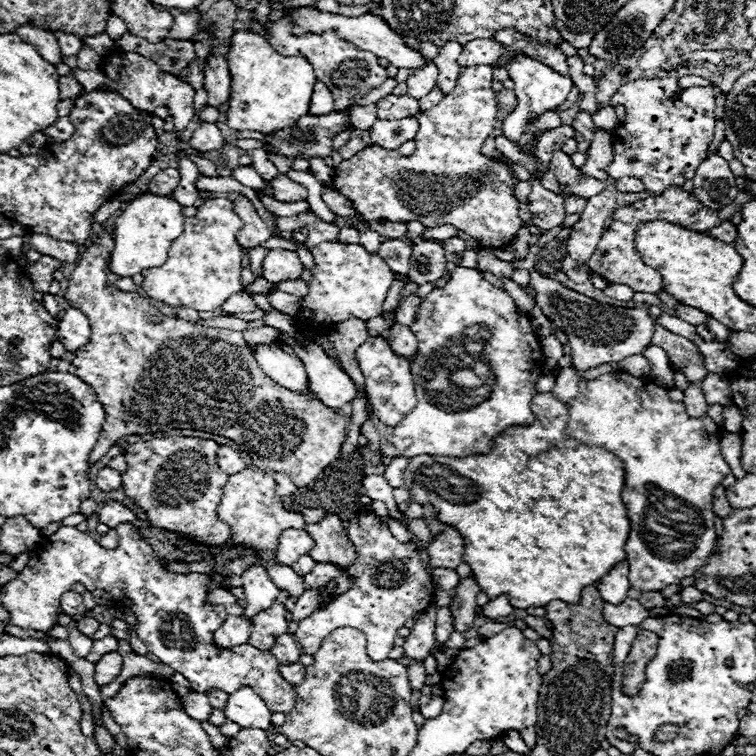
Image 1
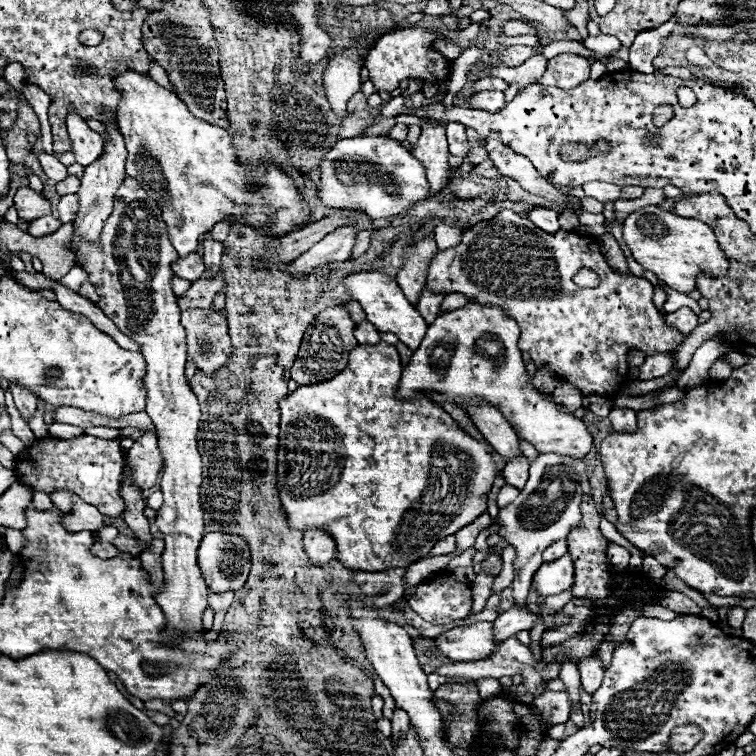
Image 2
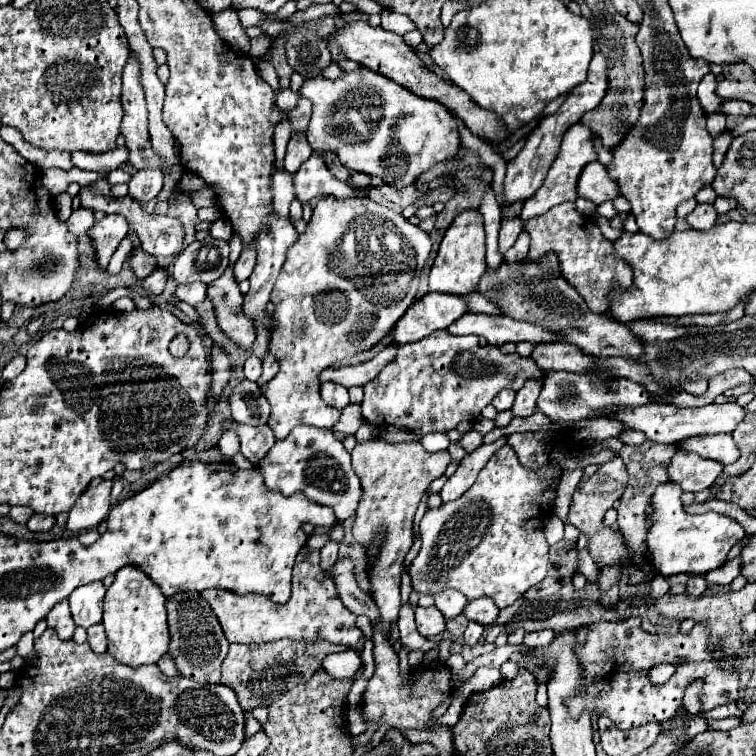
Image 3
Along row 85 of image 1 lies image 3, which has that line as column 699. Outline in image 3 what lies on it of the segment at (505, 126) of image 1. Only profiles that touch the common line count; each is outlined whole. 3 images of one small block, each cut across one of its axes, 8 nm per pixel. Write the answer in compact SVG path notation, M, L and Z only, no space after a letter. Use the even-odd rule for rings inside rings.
M666 480L666 484L660 484L654 492L652 498L652 512L650 512L650 522L652 526L648 528L648 554L650 554L650 562L652 568L660 574L660 576L674 576L674 574L704 574L710 572L714 568L720 568L726 562L726 554L730 552L730 548L734 544L738 544L744 538L744 528L730 516L718 514L718 512L706 512L702 516L694 516L688 514L684 510L684 504L680 500L682 496L682 488L678 484L672 484Z

